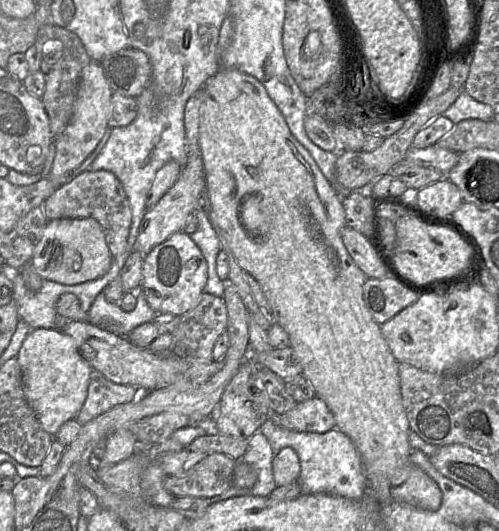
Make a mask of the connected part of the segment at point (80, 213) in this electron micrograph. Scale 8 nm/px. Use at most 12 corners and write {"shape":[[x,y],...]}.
{"shape":[[85,170],[43,205],[48,220],[92,218],[113,258],[127,250],[128,197],[107,170]]}

